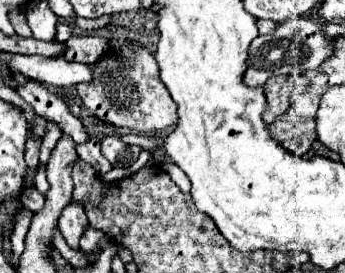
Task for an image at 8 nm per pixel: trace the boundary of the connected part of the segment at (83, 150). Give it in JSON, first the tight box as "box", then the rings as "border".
{"box":[77,136,113,176],"border":[[[95,136],[87,144],[77,144],[77,154],[81,156],[81,160],[85,160],[87,164],[91,164],[101,176],[105,176],[107,172],[113,170],[113,166],[109,166],[109,162],[101,156],[99,140]]]}

